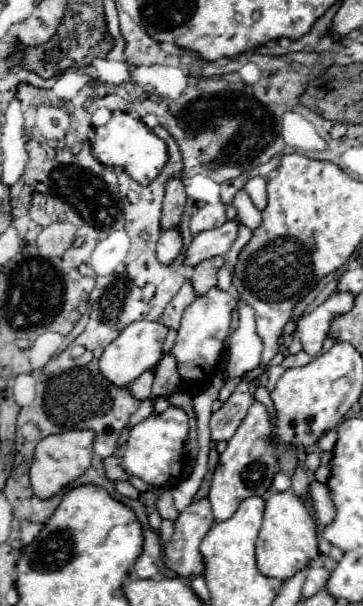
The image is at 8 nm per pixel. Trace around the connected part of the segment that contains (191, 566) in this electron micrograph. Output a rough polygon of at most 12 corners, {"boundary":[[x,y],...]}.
{"boundary":[[208,498],[176,520],[164,564],[188,580],[204,576],[200,542],[214,524]]}

